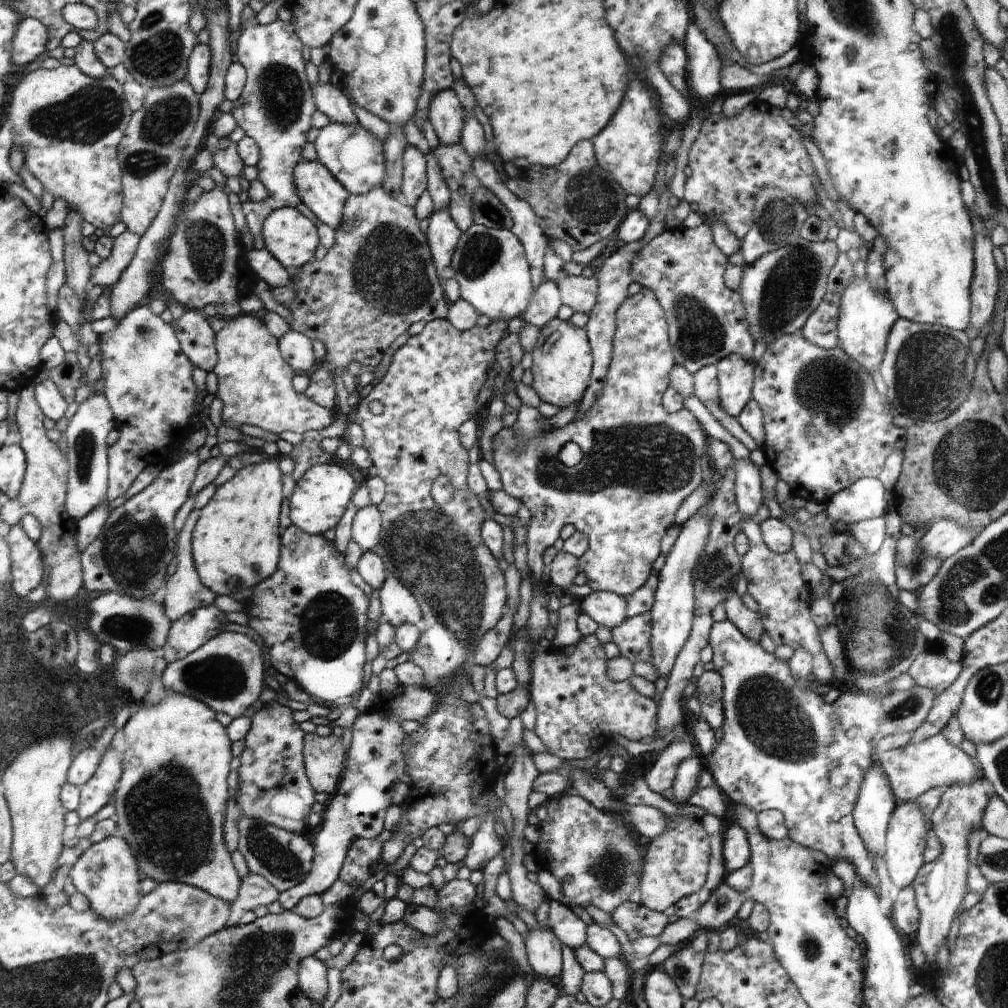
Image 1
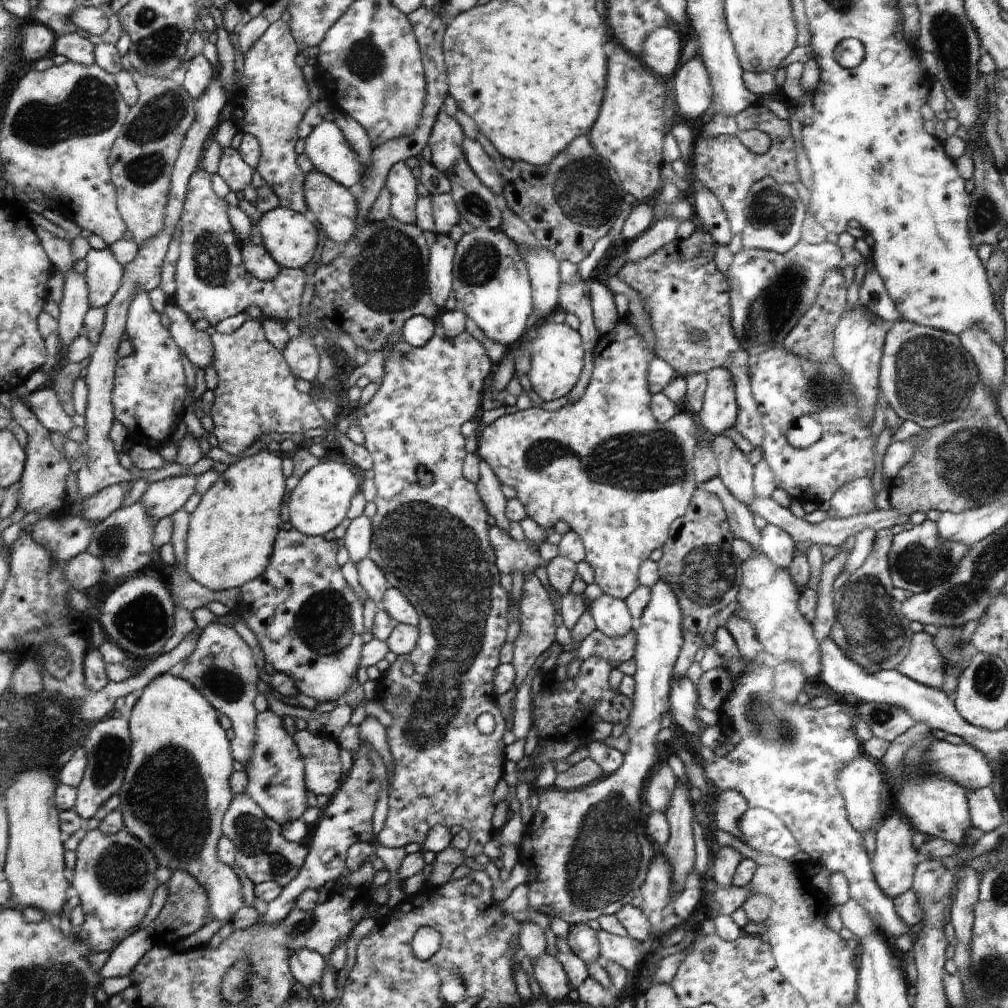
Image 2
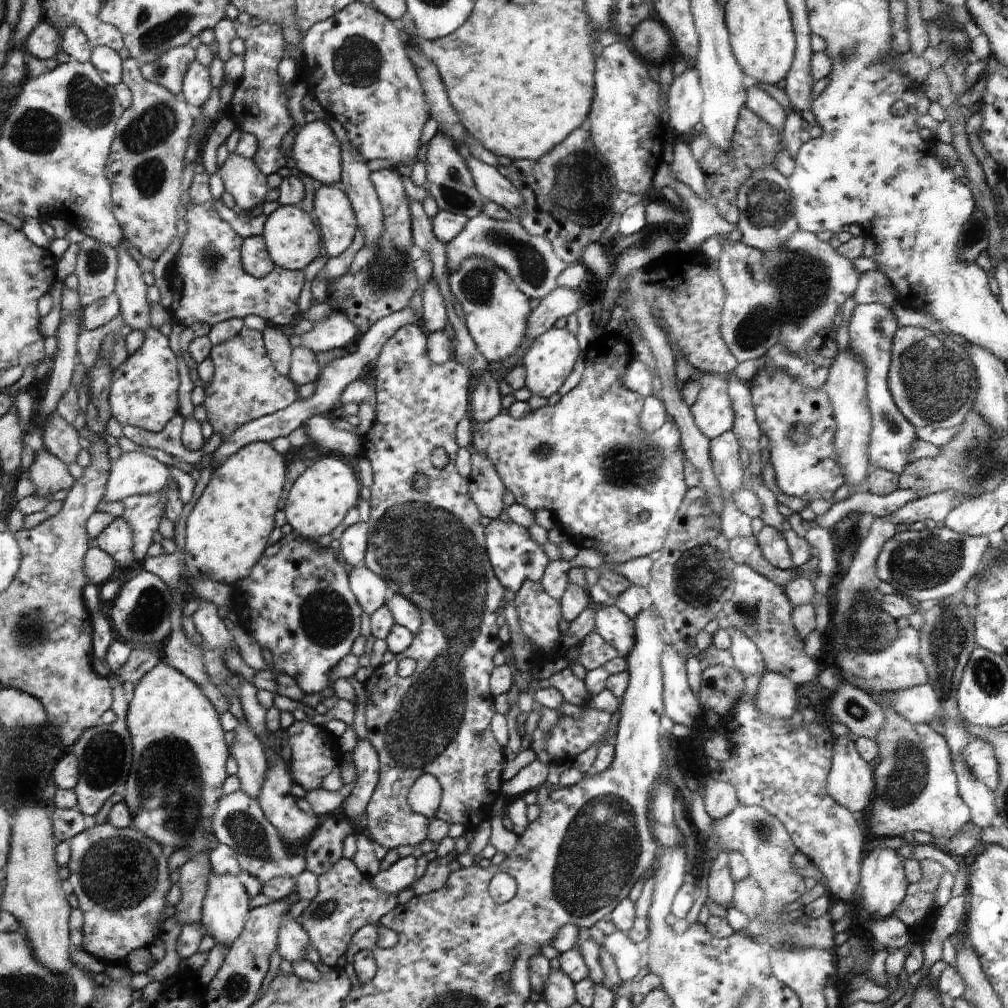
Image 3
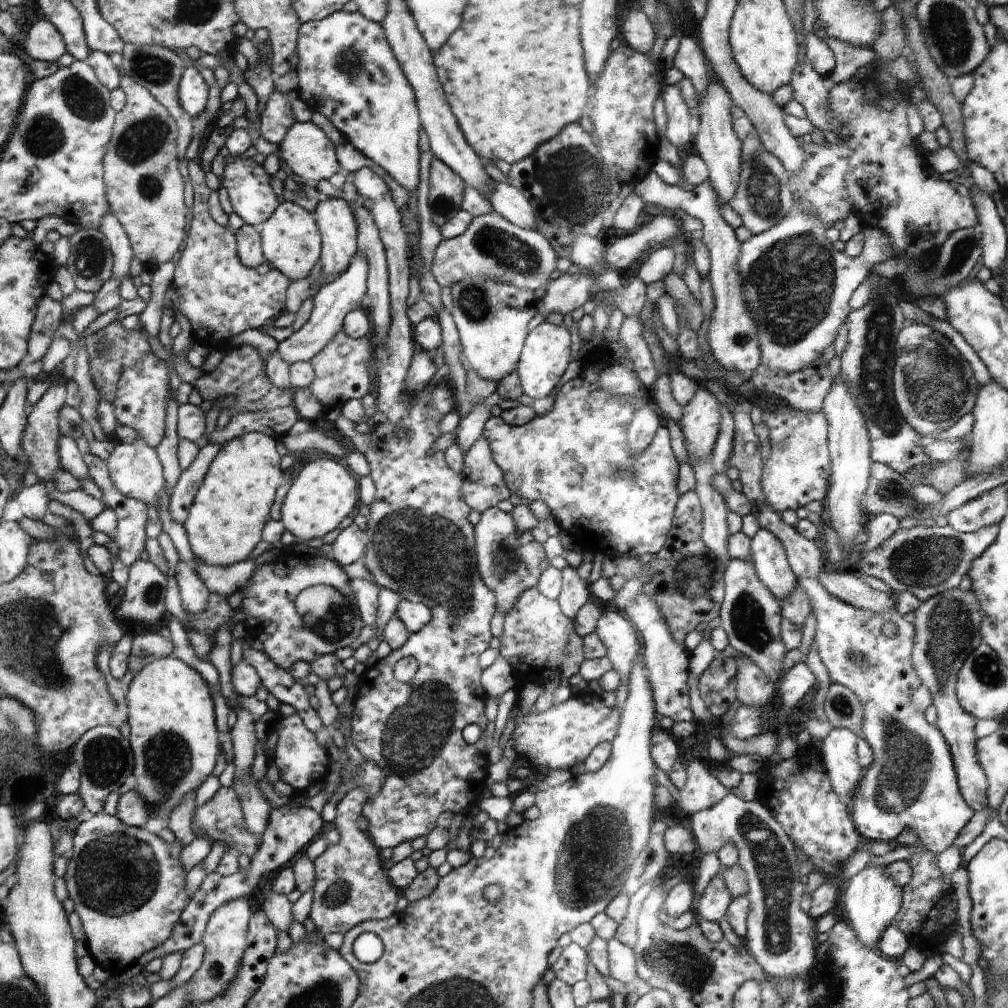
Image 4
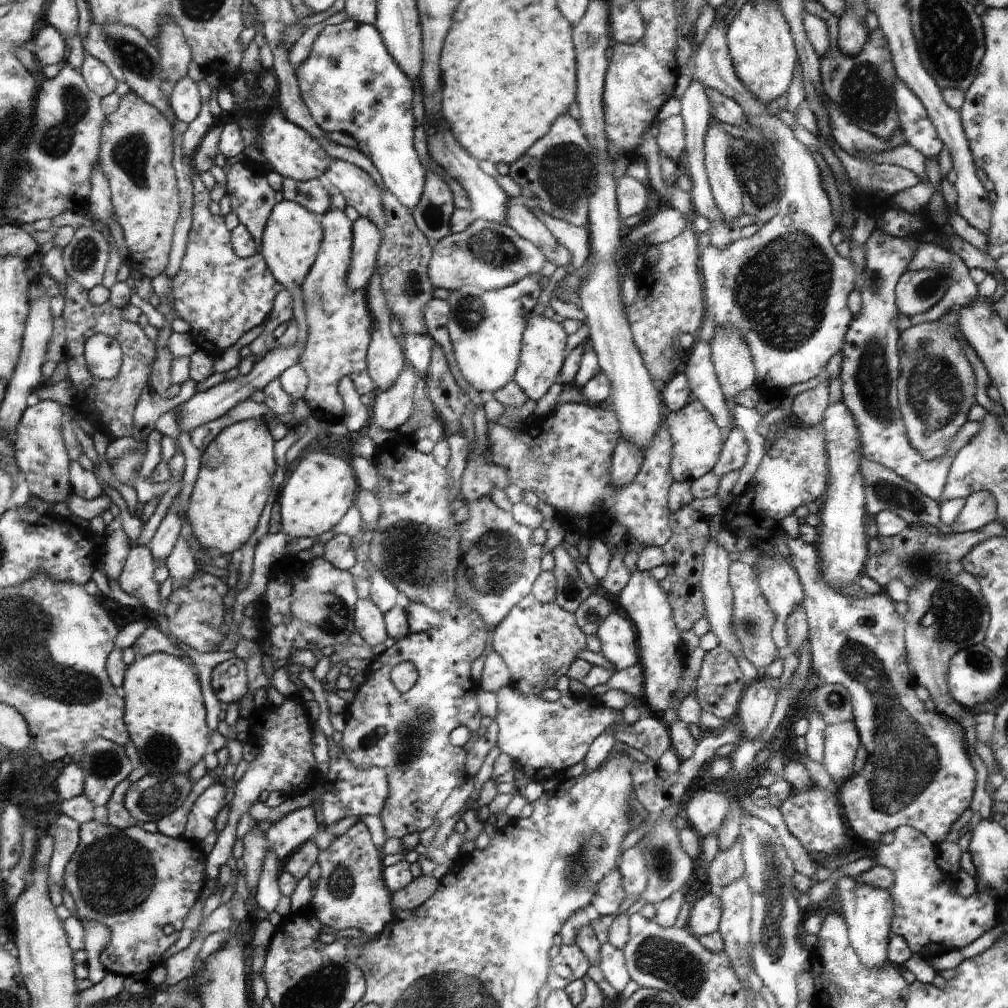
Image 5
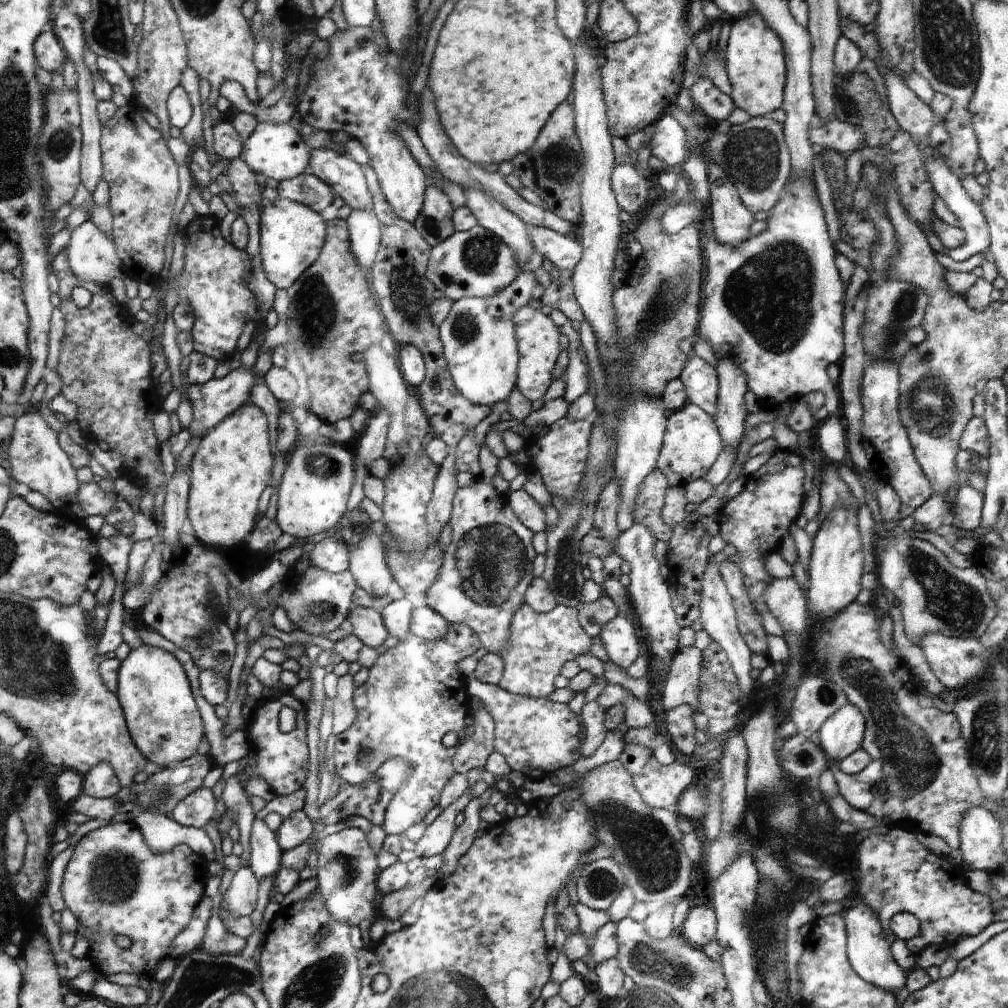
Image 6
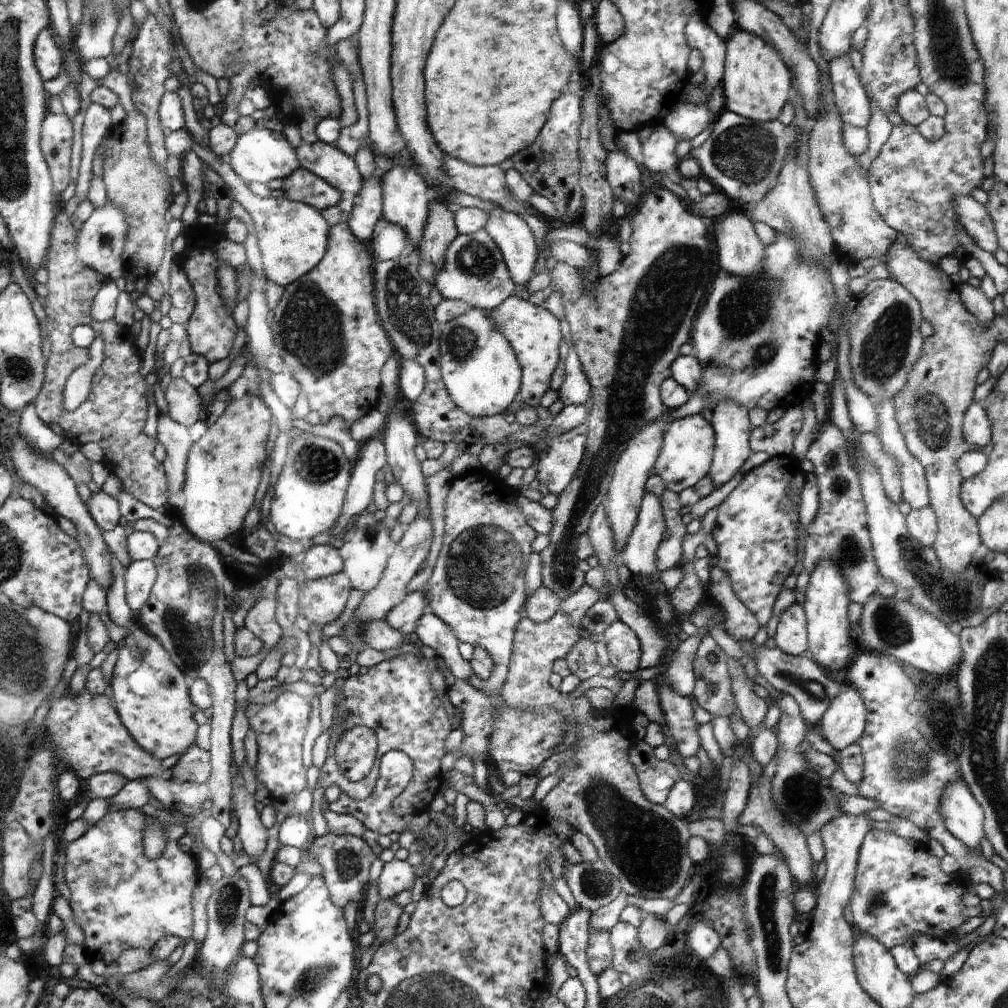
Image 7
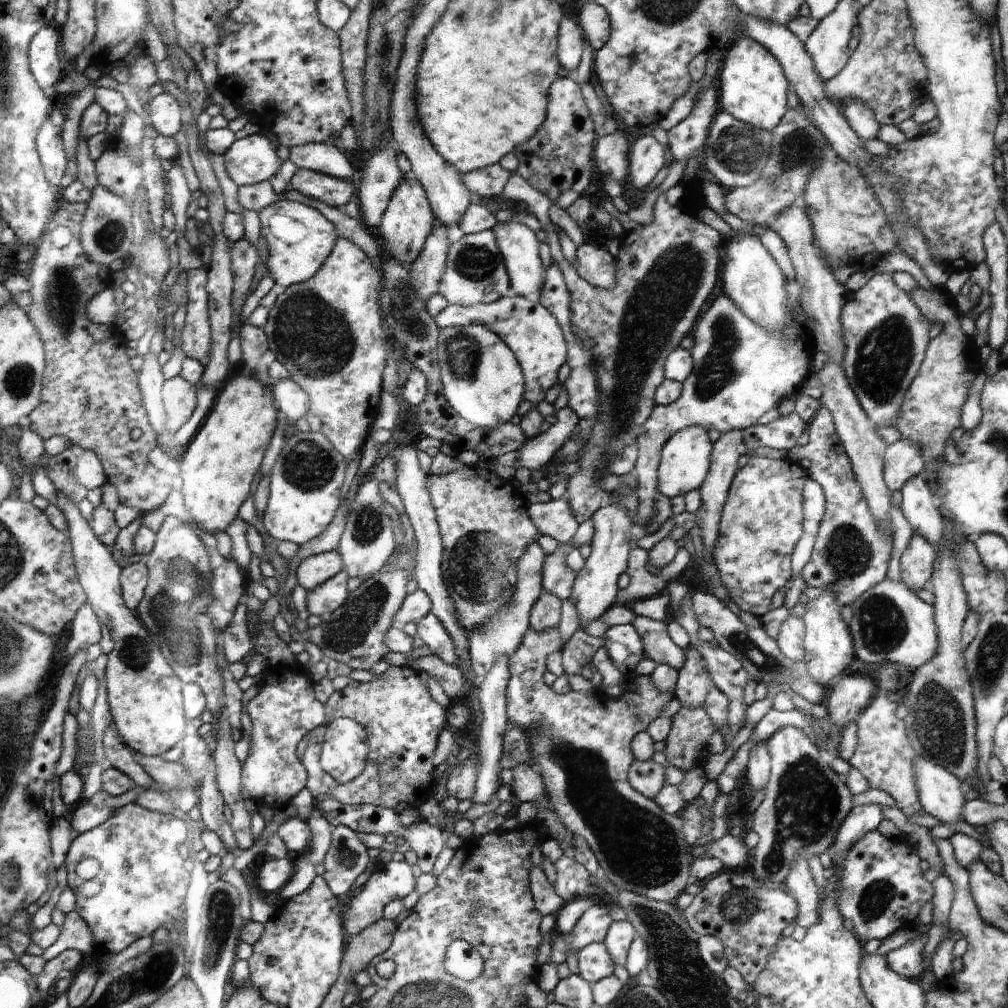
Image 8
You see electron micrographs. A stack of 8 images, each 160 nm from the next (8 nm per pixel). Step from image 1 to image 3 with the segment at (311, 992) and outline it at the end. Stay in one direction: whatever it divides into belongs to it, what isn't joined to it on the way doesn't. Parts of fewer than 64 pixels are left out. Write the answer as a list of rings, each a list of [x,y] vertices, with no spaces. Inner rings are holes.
[[[289,911],[284,912],[280,918],[280,929],[277,935],[277,949],[280,957],[292,964],[298,960],[306,960],[308,941],[308,934],[298,920],[292,919]]]

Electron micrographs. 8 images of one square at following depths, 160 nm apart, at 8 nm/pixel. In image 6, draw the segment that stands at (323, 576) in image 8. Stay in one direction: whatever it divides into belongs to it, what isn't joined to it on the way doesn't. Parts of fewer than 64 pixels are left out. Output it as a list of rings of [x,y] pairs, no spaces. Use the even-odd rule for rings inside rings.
[[[338,537],[324,538],[313,547],[309,564],[326,572],[345,572],[349,569],[350,547]]]

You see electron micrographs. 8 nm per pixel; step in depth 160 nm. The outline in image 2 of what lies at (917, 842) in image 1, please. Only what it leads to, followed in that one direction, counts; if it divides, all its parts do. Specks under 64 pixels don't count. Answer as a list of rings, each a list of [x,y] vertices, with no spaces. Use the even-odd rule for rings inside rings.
[[[898,814],[890,816],[876,832],[876,850],[872,858],[872,868],[874,868],[876,884],[893,901],[912,889],[916,866],[920,865],[920,858],[918,858],[920,854],[912,844],[912,836],[914,836],[914,832],[912,832],[910,824],[904,820],[902,815]]]

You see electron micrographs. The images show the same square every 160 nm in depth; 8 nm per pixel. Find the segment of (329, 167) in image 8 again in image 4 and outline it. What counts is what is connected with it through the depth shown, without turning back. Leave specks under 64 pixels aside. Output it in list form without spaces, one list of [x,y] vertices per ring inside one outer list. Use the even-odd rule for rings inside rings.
[[[363,167],[352,174],[357,198],[362,198],[366,210],[372,212],[384,246],[392,312],[388,336],[382,346],[377,346],[374,363],[378,375],[376,406],[380,412],[386,414],[386,422],[375,425],[375,429],[368,434],[372,442],[364,452],[376,494],[374,502],[370,504],[370,516],[367,516],[364,562],[377,585],[392,590],[401,599],[428,606],[433,618],[424,629],[410,634],[402,648],[394,648],[386,658],[367,666],[360,674],[353,699],[354,711],[349,719],[354,748],[367,761],[374,762],[386,776],[380,792],[376,796],[370,796],[362,808],[362,816],[368,822],[368,834],[380,849],[394,849],[402,842],[413,841],[420,836],[427,837],[437,826],[438,816],[442,812],[450,810],[454,815],[458,814],[458,811],[468,808],[468,804],[477,804],[484,790],[490,787],[490,784],[486,784],[488,754],[480,752],[476,744],[468,746],[462,740],[462,728],[468,724],[476,724],[482,730],[482,734],[486,732],[488,720],[484,716],[484,706],[489,697],[484,691],[483,684],[480,684],[482,670],[478,666],[478,656],[490,646],[490,620],[496,612],[496,599],[494,592],[484,586],[483,578],[480,576],[478,558],[474,552],[474,530],[468,522],[470,508],[460,494],[462,476],[444,462],[444,451],[436,450],[432,456],[426,454],[428,448],[432,448],[440,438],[440,420],[454,410],[454,396],[446,386],[448,378],[439,381],[436,386],[426,385],[426,388],[414,394],[408,394],[404,390],[408,368],[418,348],[414,327],[407,315],[409,308],[406,300],[409,295],[412,256],[406,232],[402,228],[400,211],[394,204],[384,180],[369,167]],[[406,657],[414,658],[419,668],[412,682],[402,684],[396,682],[392,671],[394,664]]]

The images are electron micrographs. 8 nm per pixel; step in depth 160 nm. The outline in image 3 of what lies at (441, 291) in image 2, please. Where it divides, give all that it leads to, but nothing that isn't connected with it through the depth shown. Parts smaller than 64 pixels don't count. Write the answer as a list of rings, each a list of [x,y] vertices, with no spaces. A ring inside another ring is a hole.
[[[430,278],[422,288],[422,318],[419,327],[427,334],[445,330],[449,321],[440,288],[434,278]]]

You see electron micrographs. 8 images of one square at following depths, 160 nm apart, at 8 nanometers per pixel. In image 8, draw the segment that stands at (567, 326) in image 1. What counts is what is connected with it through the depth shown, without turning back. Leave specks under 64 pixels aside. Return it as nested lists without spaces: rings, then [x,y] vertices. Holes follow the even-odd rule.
[[[502,297],[486,304],[449,304],[436,316],[441,329],[451,326],[464,326],[470,323],[483,323],[512,350],[522,366],[525,378],[524,398],[535,405],[542,402],[551,386],[556,384],[558,368],[566,362],[566,343],[558,319],[540,302],[532,302],[526,297]]]

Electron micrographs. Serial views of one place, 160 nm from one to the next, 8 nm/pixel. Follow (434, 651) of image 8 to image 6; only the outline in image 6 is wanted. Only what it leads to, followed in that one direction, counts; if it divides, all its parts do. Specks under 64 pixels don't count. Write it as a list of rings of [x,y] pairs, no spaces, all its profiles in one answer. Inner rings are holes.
[[[430,606],[414,608],[411,620],[411,637],[424,640],[443,639],[449,623]],[[470,674],[464,680],[467,693],[478,697],[486,706],[495,724],[493,751],[506,759],[512,771],[526,776],[538,773],[551,775],[557,769],[572,766],[581,758],[581,745],[584,743],[584,729],[578,716],[567,704],[552,702],[546,698],[528,698],[502,690],[499,685],[481,682]]]

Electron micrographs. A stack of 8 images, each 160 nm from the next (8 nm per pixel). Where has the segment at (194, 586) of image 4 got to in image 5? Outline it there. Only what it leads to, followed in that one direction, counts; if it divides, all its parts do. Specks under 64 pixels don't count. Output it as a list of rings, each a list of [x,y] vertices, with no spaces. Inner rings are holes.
[[[181,534],[176,548],[167,559],[167,566],[175,586],[190,586],[192,584],[192,578],[194,578],[199,565],[193,558],[192,548],[190,548],[188,540]]]

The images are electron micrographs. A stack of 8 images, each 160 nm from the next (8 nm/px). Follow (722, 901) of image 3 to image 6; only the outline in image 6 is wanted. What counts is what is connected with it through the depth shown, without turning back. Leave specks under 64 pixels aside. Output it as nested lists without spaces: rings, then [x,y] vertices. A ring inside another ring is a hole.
[[[706,905],[691,908],[679,934],[692,947],[699,949],[703,949],[706,944],[717,940],[717,920],[714,909]]]

